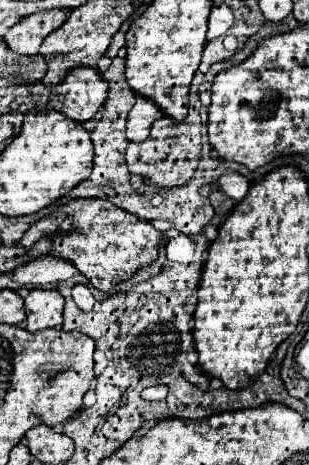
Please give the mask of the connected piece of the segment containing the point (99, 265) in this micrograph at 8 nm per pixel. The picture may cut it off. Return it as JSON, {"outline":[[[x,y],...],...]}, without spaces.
{"outline":[[[73,200],[55,208],[49,216],[31,224],[21,244],[31,248],[41,236],[49,236],[53,242],[51,256],[69,260],[97,290],[109,292],[115,284],[129,280],[141,266],[157,260],[161,232],[151,222],[117,208],[107,200]]]}

